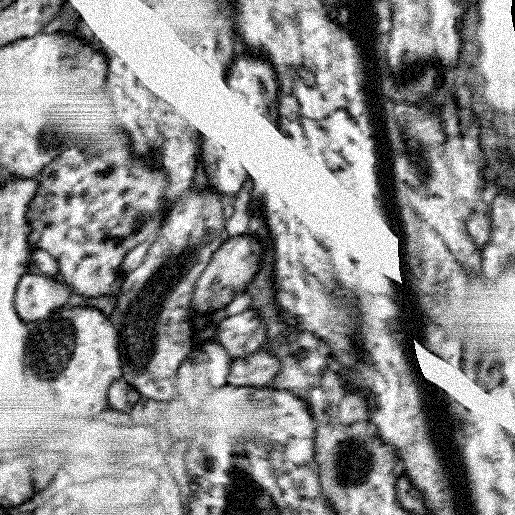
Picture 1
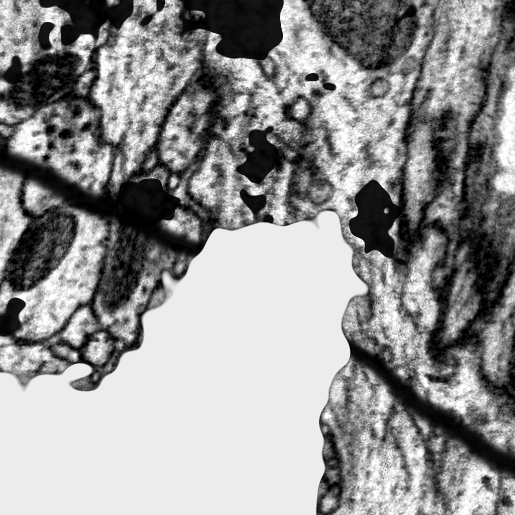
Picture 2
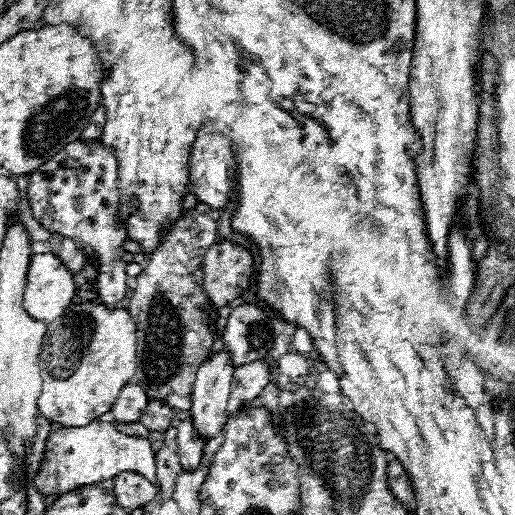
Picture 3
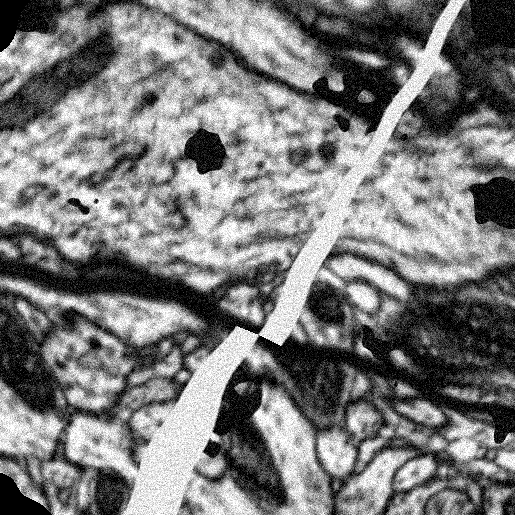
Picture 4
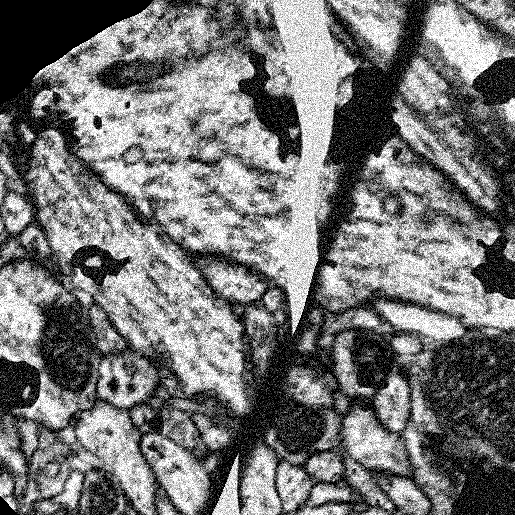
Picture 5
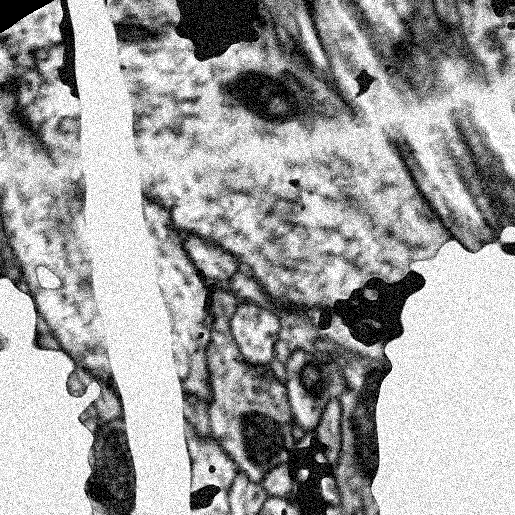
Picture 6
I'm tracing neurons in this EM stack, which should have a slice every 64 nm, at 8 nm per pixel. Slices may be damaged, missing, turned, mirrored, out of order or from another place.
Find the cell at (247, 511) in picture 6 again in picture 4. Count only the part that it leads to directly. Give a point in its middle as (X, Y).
(339, 452)

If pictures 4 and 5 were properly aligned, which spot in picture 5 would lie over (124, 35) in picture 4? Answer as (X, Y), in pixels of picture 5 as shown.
(266, 47)

